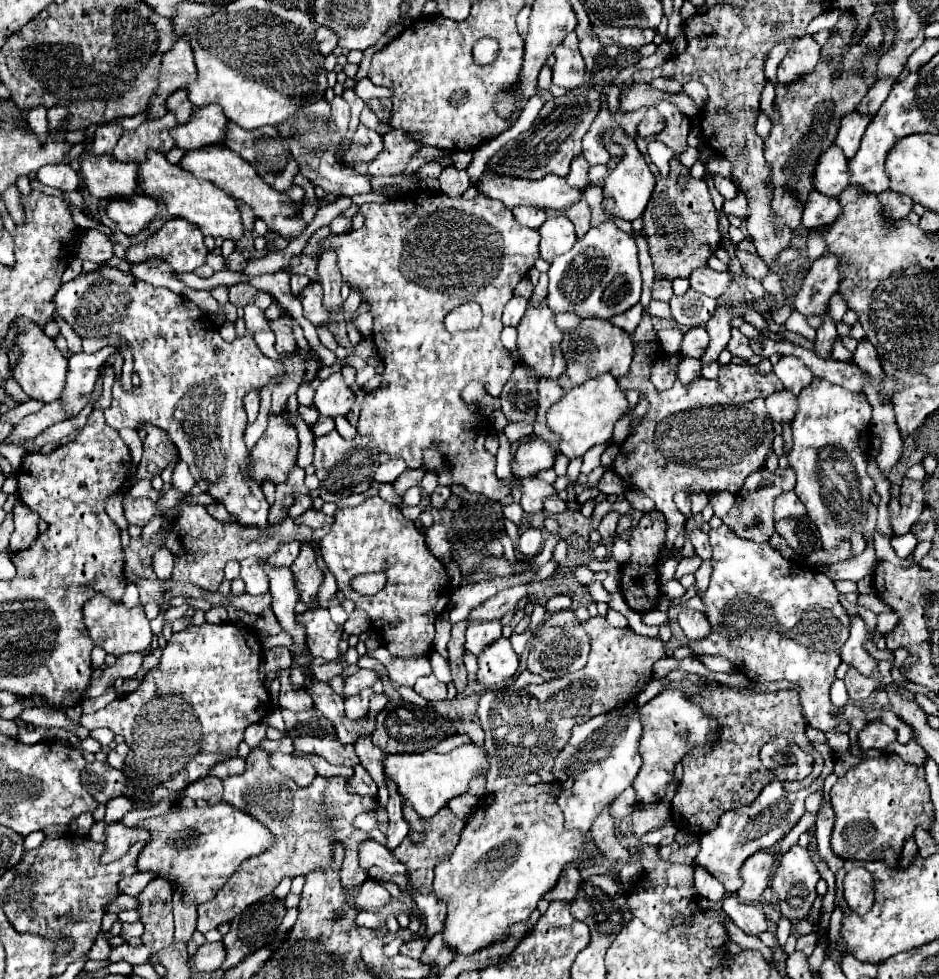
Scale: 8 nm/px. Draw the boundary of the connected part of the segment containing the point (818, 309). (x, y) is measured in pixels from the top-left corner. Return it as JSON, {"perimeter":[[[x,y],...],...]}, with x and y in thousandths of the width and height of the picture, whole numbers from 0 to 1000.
{"perimeter":[[[875,261],[867,268],[850,300],[846,302],[846,313],[854,323],[875,323],[875,317],[882,317],[882,306],[895,290],[892,272],[892,264],[888,261]]]}

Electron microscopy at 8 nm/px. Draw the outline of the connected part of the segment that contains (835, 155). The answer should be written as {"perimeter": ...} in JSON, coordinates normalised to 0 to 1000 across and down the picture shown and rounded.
{"perimeter":[[[886,149],[871,161],[867,174],[867,192],[884,202],[890,202],[903,190],[903,163],[892,149]]]}

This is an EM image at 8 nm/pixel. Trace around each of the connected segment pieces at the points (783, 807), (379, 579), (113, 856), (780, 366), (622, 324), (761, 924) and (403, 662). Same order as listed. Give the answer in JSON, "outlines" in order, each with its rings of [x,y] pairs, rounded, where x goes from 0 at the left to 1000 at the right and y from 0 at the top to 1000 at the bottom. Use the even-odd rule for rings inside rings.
{"outlines":[[[[860,742],[858,746],[858,752],[863,754],[863,758],[867,760],[867,764],[875,770],[878,774],[878,791],[860,805],[856,807],[850,807],[846,811],[833,807],[833,801],[831,799],[820,799],[818,803],[814,804],[814,807],[809,809],[809,813],[805,815],[803,821],[799,823],[790,823],[786,827],[777,827],[777,829],[771,829],[769,836],[767,836],[767,842],[752,850],[748,856],[745,856],[745,870],[743,874],[739,876],[739,883],[741,885],[748,885],[750,889],[756,889],[756,893],[760,893],[760,897],[765,897],[775,911],[784,911],[788,907],[788,887],[792,883],[792,878],[803,872],[805,868],[816,868],[820,864],[824,864],[829,858],[833,858],[841,848],[843,844],[854,836],[854,831],[858,829],[856,825],[856,817],[860,811],[869,809],[875,805],[875,799],[882,791],[886,791],[886,784],[888,784],[888,770],[880,758],[880,752],[873,748],[873,746],[867,746],[865,742]]],[[[407,584],[403,586],[386,586],[386,588],[377,588],[373,592],[373,599],[377,605],[381,607],[400,607],[411,599],[411,588]]],[[[128,840],[113,844],[111,852],[113,852],[113,868],[111,868],[109,876],[106,876],[109,883],[117,883],[117,880],[126,878],[130,872],[134,872],[134,868],[138,868],[141,862],[155,860],[160,856],[160,852],[155,848],[134,846]]],[[[833,364],[831,370],[824,374],[824,382],[833,388],[837,398],[841,398],[848,404],[867,386],[867,382],[860,378],[860,374],[848,364]]],[[[679,308],[679,313],[675,313],[675,317],[669,317],[667,321],[660,321],[660,323],[654,323],[652,325],[652,331],[667,337],[669,341],[675,339],[675,335],[682,331],[684,327],[684,319],[686,319],[686,313]]],[[[784,915],[771,917],[769,930],[788,950],[792,950],[799,956],[805,956],[805,954],[812,954],[818,950],[818,940],[816,940],[814,932],[801,923],[788,921]]],[[[405,660],[403,664],[390,666],[390,668],[403,674],[411,682],[417,697],[424,697],[430,701],[441,701],[441,697],[447,691],[460,688],[456,672],[422,672],[411,664],[411,660]]]]}

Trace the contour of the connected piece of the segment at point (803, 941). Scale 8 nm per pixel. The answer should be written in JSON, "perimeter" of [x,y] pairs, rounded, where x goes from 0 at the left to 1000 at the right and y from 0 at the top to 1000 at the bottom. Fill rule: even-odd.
{"perimeter":[[[869,954],[854,956],[854,958],[848,962],[848,970],[852,970],[852,972],[854,972],[854,974],[858,974],[858,977],[863,977],[863,974],[867,972],[867,968],[869,968],[869,962],[871,962]]]}

